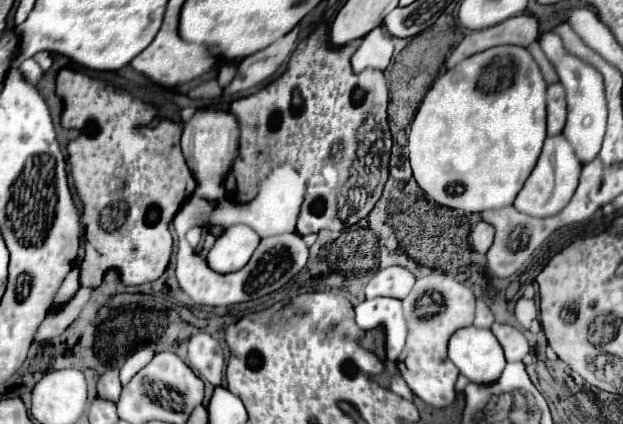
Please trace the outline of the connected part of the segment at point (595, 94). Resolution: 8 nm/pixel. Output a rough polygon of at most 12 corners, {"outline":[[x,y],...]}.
{"outline":[[539,44],[567,92],[563,136],[581,164],[601,150],[607,102],[601,74],[563,50]]}

